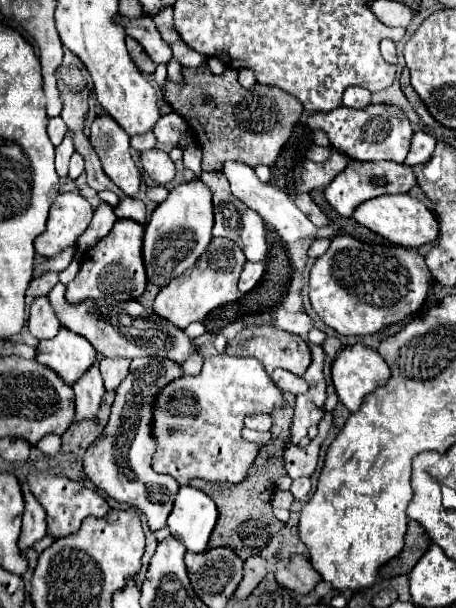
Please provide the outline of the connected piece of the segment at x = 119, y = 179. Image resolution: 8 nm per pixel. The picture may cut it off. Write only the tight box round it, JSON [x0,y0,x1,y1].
[90,115,140,197]

